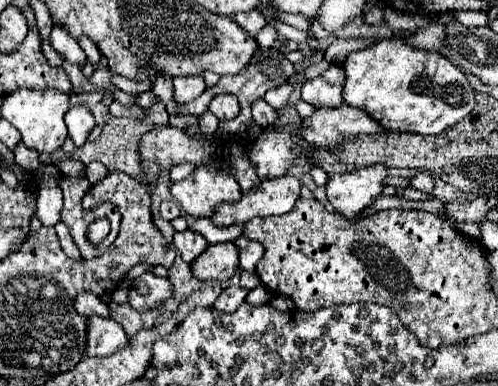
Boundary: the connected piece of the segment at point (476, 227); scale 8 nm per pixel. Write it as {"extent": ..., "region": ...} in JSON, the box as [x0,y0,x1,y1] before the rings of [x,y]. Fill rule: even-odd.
{"extent":[456,222,481,239],"region":[[[477,222],[458,223],[456,230],[472,239],[474,239],[474,237],[480,238],[481,236],[480,224]]]}

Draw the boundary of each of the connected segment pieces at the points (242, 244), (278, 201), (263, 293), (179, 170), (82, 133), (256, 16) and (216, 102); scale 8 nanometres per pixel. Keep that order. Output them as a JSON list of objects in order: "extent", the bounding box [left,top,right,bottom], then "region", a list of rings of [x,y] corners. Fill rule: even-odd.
[{"extent":[234,237,264,271],"region":[[[238,237],[234,241],[240,247],[240,269],[242,271],[254,271],[258,263],[258,259],[264,253],[264,247],[258,241],[252,241],[248,237]]]},{"extent":[212,175,302,227],"region":[[[292,175],[278,177],[274,181],[260,181],[234,205],[218,205],[218,213],[212,217],[212,221],[226,227],[234,223],[246,223],[252,217],[288,213],[294,209],[294,203],[300,197],[300,189],[302,181]]]},{"extent":[246,285,272,305],"region":[[[258,285],[256,289],[248,291],[248,295],[246,295],[246,303],[250,303],[250,305],[266,305],[270,299],[272,299],[272,295],[268,289],[264,289],[264,285]]]},{"extent":[169,163,195,182],"region":[[[182,163],[172,167],[169,173],[171,182],[177,182],[186,178],[194,172],[195,168],[195,165],[191,163]]]},{"extent":[64,103,96,147],"region":[[[84,103],[72,105],[70,111],[64,115],[64,121],[66,121],[66,127],[68,127],[68,135],[70,135],[70,139],[74,141],[76,147],[84,145],[90,131],[96,127],[96,119]]]},{"extent":[234,9,266,37],"region":[[[252,9],[250,13],[236,13],[236,15],[234,15],[234,21],[236,21],[250,37],[256,37],[256,33],[266,25],[266,19],[260,15],[258,9]]]},{"extent":[210,93,240,119],"region":[[[220,93],[220,95],[216,95],[216,97],[212,99],[210,111],[212,111],[218,119],[232,119],[232,117],[238,115],[240,105],[238,105],[236,95],[232,95],[232,93]]]}]

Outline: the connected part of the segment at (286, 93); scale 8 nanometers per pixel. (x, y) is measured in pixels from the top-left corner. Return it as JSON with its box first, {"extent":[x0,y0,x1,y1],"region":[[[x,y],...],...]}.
{"extent":[264,83,294,109],"region":[[[284,83],[284,85],[276,87],[276,89],[270,89],[270,91],[264,95],[264,99],[266,99],[272,107],[282,109],[282,107],[288,105],[288,97],[290,97],[292,91],[294,91],[294,85],[292,85],[292,83]]]}

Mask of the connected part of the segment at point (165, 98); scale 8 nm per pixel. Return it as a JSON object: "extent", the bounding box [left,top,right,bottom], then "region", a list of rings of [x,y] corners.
{"extent":[151,74,173,105],"region":[[[159,74],[151,87],[151,91],[166,105],[173,100],[172,77]]]}

